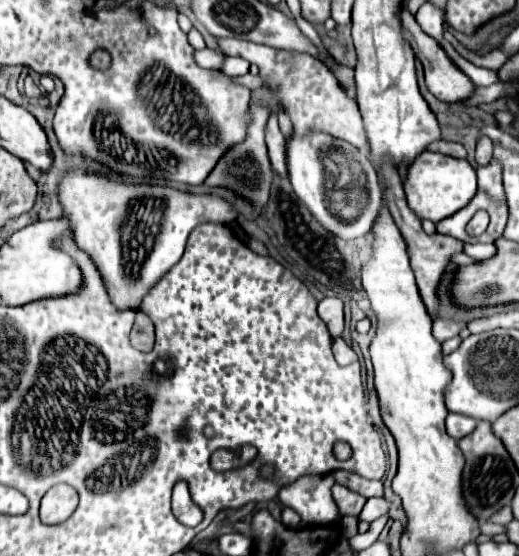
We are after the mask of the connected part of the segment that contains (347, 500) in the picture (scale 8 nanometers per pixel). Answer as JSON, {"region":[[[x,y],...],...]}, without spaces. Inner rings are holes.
{"region":[[[334,484],[332,488],[332,496],[334,496],[334,502],[338,504],[338,510],[340,510],[340,516],[348,516],[348,514],[354,514],[358,516],[362,506],[366,504],[366,498],[358,492],[352,492],[340,484]]]}

